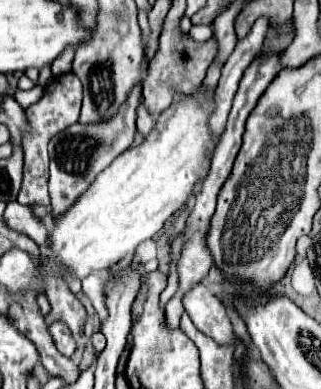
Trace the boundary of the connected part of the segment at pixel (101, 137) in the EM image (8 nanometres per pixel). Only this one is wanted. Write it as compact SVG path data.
M138 83L126 105L118 111L118 117L114 121L108 121L106 125L70 125L58 135L54 135L48 143L48 153L50 153L50 197L52 197L52 215L62 213L62 209L68 209L74 203L74 197L78 193L84 193L94 177L106 169L126 147L132 145L134 141L134 121L136 121L136 107L140 101L140 91L142 85Z

